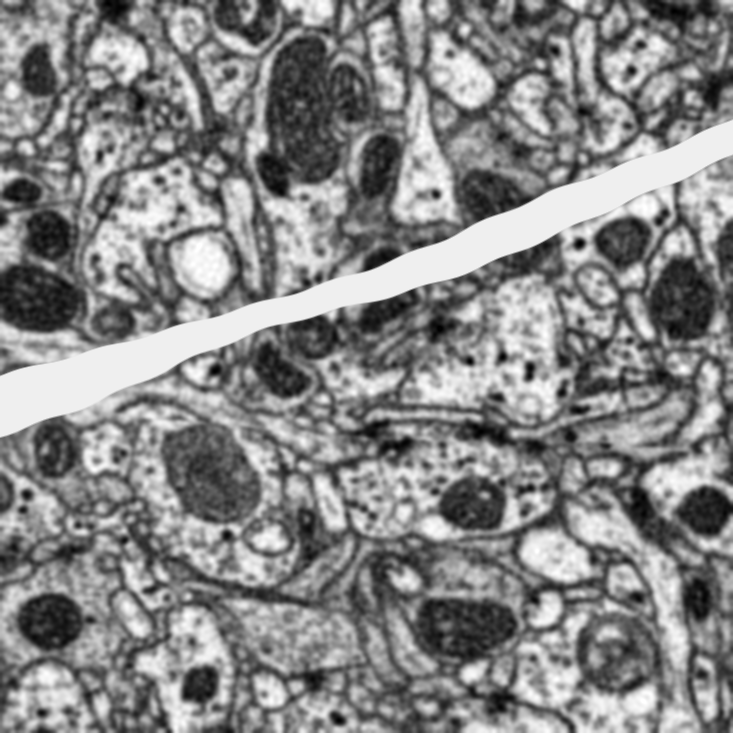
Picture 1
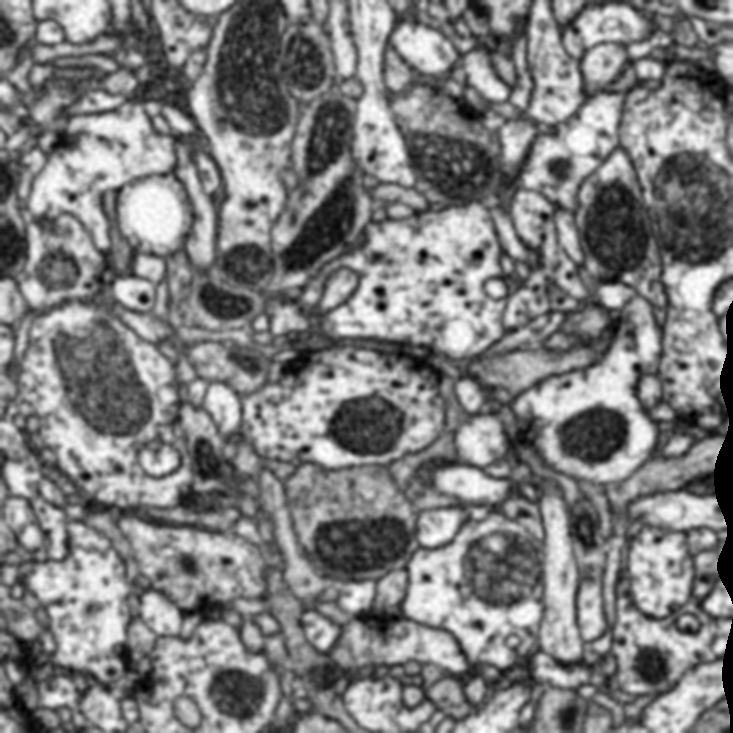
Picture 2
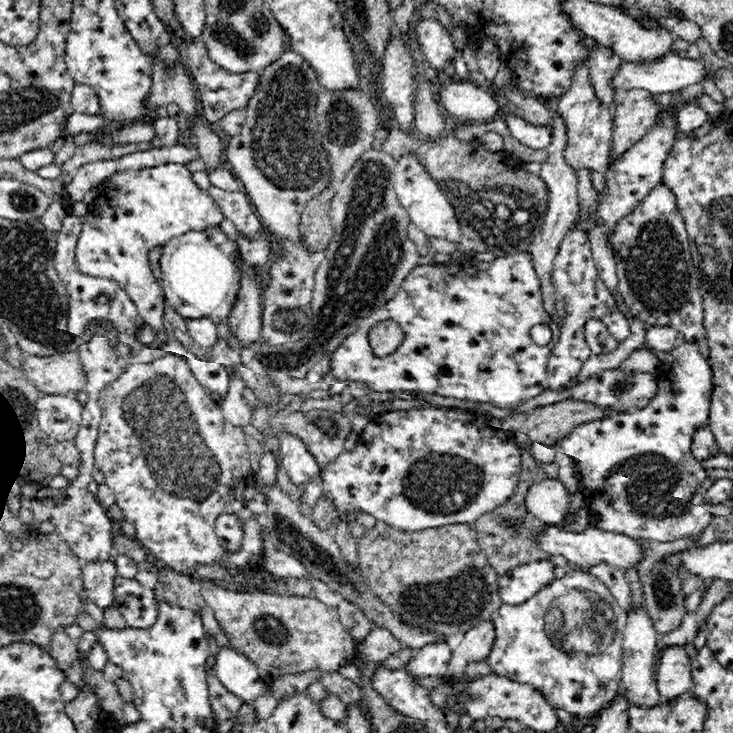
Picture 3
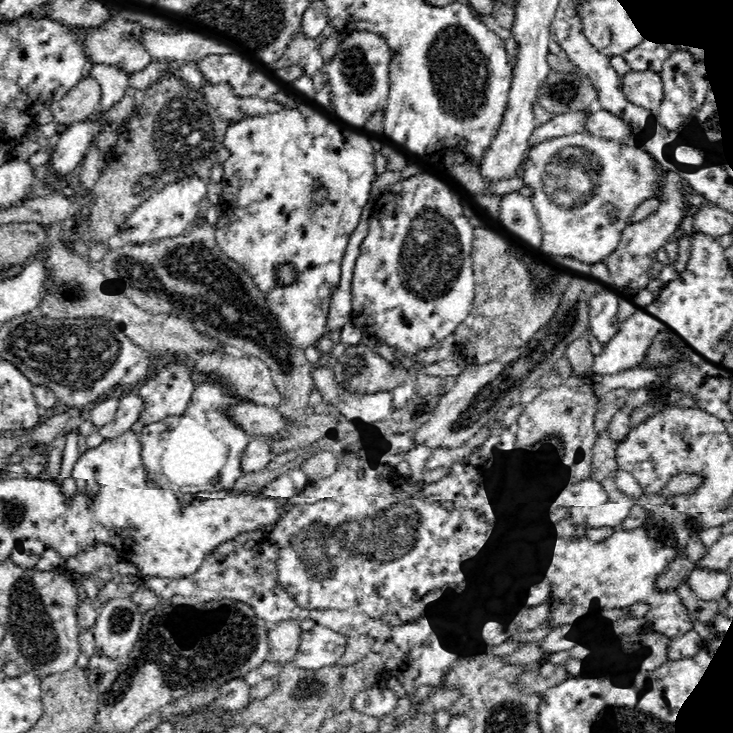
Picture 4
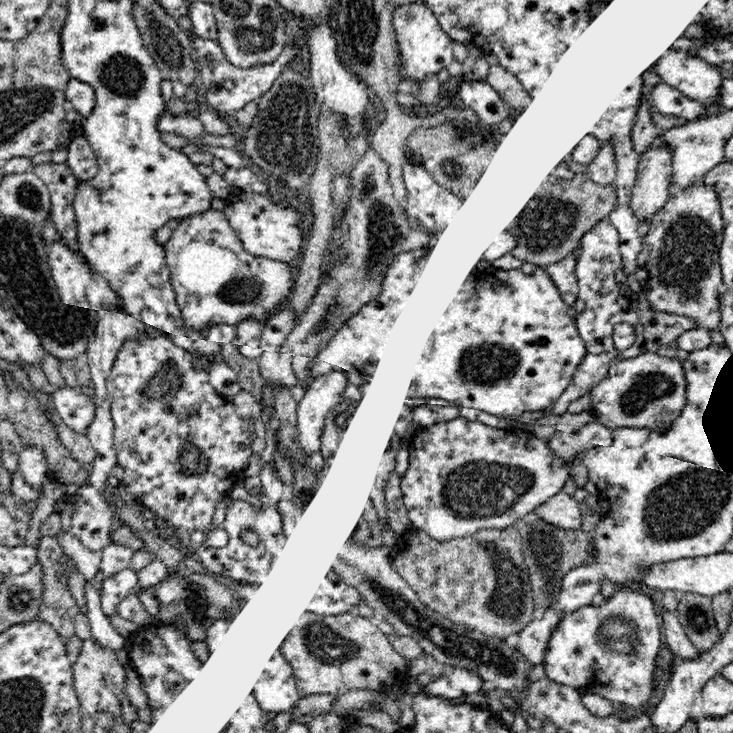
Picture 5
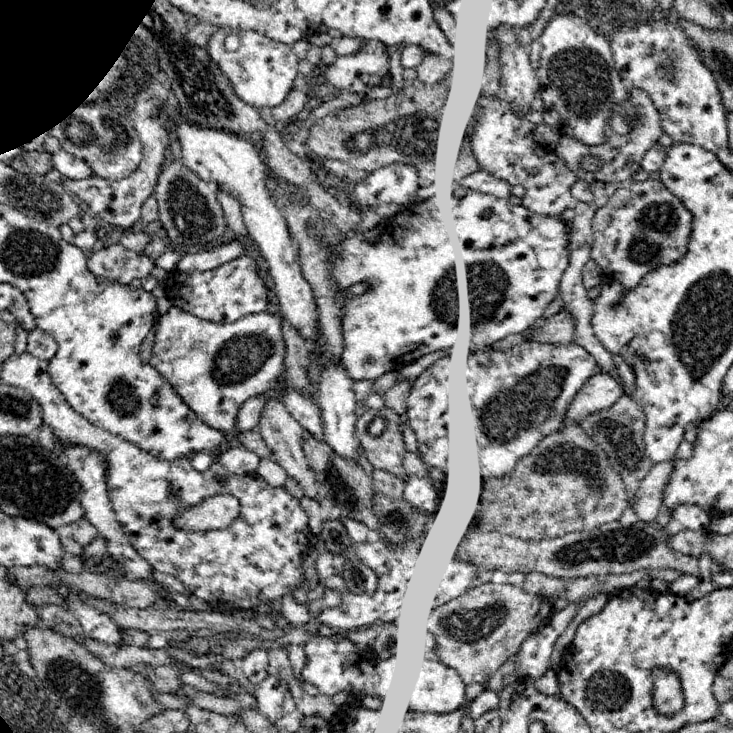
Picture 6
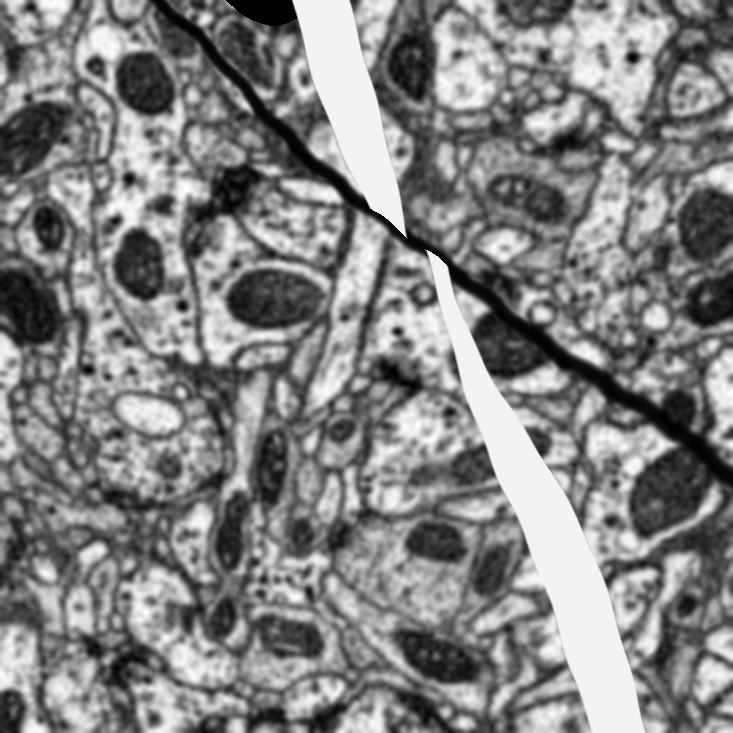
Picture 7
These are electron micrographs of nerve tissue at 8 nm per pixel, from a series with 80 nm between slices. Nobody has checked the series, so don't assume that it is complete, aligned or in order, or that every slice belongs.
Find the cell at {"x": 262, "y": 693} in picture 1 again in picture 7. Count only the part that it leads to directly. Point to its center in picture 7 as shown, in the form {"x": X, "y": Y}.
{"x": 161, "y": 612}

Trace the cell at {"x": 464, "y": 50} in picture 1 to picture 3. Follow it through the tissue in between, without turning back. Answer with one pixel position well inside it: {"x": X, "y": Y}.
{"x": 463, "y": 100}

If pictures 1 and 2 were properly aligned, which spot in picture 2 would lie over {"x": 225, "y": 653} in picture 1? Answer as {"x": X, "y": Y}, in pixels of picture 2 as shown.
{"x": 119, "y": 579}

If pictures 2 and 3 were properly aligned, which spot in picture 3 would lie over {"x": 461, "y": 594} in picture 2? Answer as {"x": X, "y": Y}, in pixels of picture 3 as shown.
{"x": 541, "y": 651}

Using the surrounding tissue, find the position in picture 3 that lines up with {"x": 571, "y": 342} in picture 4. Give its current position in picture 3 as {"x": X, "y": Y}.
{"x": 390, "y": 637}

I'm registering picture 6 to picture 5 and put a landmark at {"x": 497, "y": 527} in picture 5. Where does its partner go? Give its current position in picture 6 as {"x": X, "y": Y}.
{"x": 553, "y": 436}

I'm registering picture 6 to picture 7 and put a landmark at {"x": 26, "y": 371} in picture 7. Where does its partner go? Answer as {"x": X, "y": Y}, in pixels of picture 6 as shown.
{"x": 67, "y": 541}

